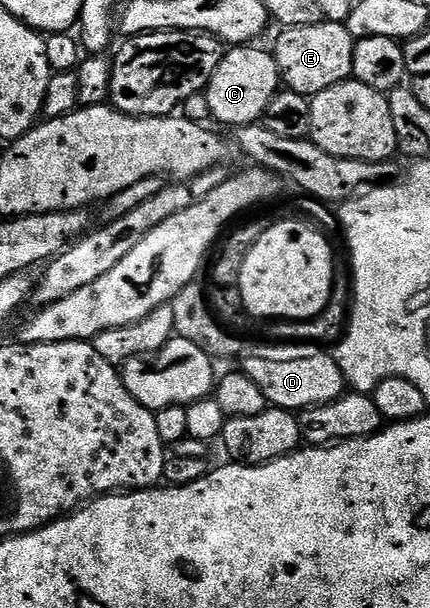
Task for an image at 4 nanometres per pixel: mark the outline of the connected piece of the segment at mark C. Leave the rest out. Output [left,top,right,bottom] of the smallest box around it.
[207,44,280,126]

